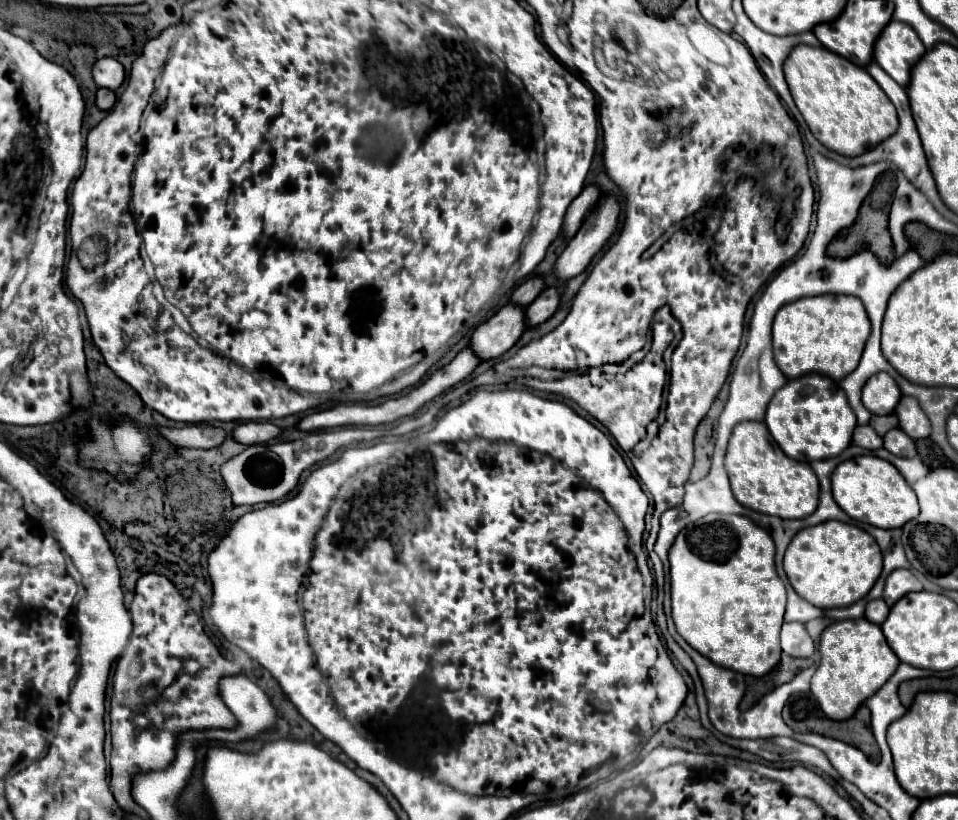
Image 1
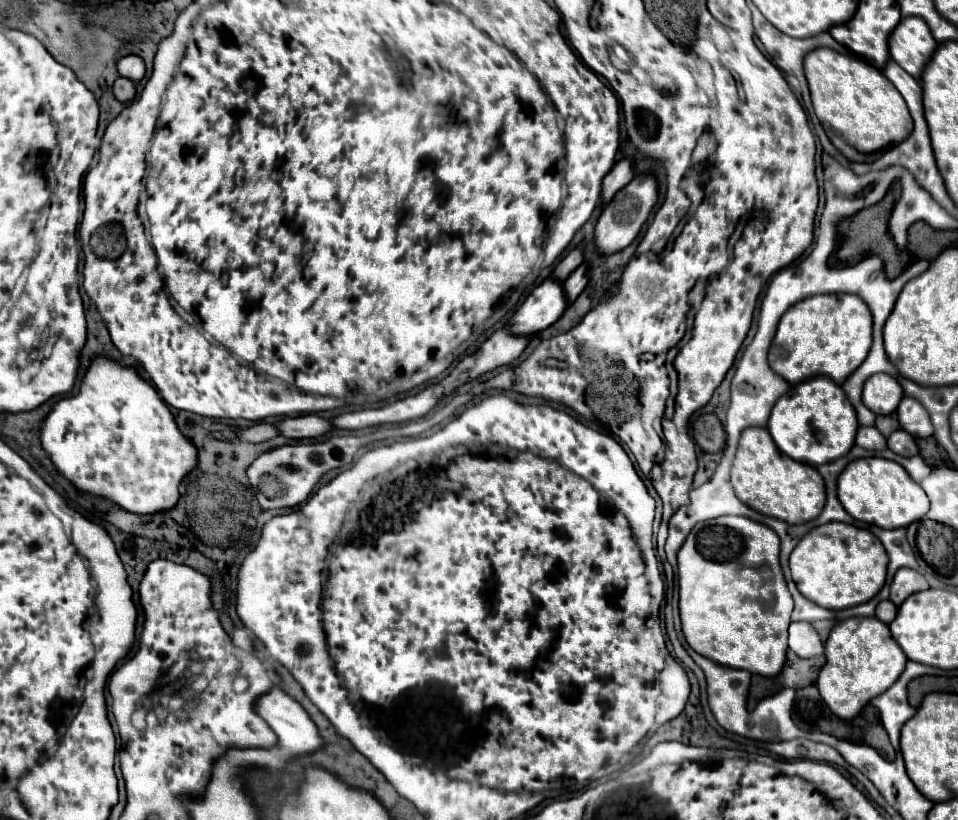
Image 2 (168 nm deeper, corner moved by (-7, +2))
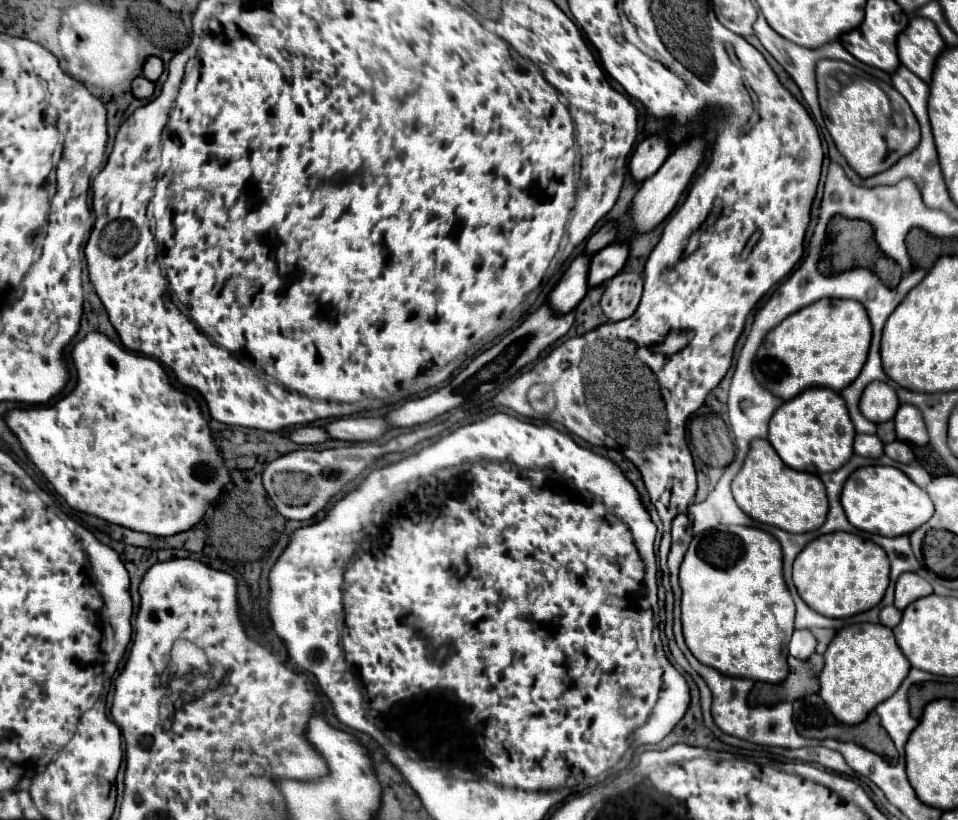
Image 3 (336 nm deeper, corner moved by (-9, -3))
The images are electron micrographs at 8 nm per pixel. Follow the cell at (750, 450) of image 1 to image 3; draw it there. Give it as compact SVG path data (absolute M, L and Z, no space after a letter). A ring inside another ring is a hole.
M754 439L746 461L732 481L732 493L738 507L760 523L780 527L788 533L806 533L822 527L828 513L826 487L820 477L788 467L766 439Z

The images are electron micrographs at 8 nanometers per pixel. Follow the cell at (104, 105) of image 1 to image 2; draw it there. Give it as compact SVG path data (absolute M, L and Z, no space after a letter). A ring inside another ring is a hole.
M118 78L114 82L114 98L118 102L130 102L134 98L134 94L136 94L136 88L128 78Z

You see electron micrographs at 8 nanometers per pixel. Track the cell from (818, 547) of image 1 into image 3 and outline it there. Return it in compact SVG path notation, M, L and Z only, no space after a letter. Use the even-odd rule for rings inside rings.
M852 533L820 535L804 547L794 561L792 581L808 607L834 619L852 617L878 605L886 593L890 575L888 555L872 541Z

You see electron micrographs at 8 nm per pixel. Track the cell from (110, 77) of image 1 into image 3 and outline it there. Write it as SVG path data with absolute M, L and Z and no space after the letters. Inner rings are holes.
M148 57L142 75L146 79L150 79L150 81L158 81L160 75L162 75L162 71L164 71L164 61L160 57Z

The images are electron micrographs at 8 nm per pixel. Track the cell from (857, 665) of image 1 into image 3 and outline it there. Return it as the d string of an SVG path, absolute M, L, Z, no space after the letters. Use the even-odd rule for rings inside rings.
M856 623L840 629L824 653L824 669L820 673L820 697L832 715L846 723L862 723L870 711L884 699L892 697L906 679L910 663L894 641L892 629L880 623Z

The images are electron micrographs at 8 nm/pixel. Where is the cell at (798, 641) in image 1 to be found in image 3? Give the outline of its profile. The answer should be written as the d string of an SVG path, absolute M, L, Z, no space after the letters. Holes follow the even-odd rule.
M808 629L794 631L790 641L790 655L796 659L808 659L816 649L816 639Z

